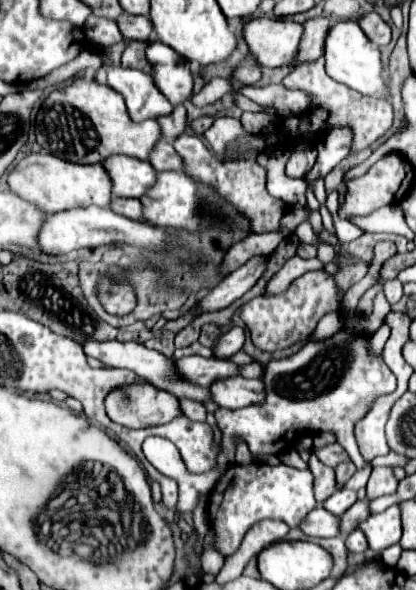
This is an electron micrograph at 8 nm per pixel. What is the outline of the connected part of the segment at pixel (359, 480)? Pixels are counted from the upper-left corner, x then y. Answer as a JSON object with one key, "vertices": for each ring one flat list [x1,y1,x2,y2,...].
{"vertices":[[366,464,362,470,356,470,356,474,346,482,346,486,344,488,352,488,352,490,360,490,362,486,366,486,366,482,368,482,368,476,370,476,370,472,372,472,372,466,370,464]]}

